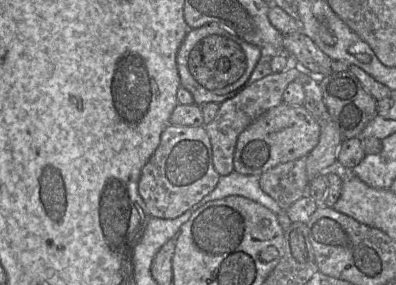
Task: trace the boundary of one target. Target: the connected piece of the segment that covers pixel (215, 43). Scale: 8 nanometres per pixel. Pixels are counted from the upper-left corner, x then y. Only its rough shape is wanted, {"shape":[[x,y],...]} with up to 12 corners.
{"shape":[[203,37],[188,56],[201,86],[244,74],[246,56],[226,37]]}

